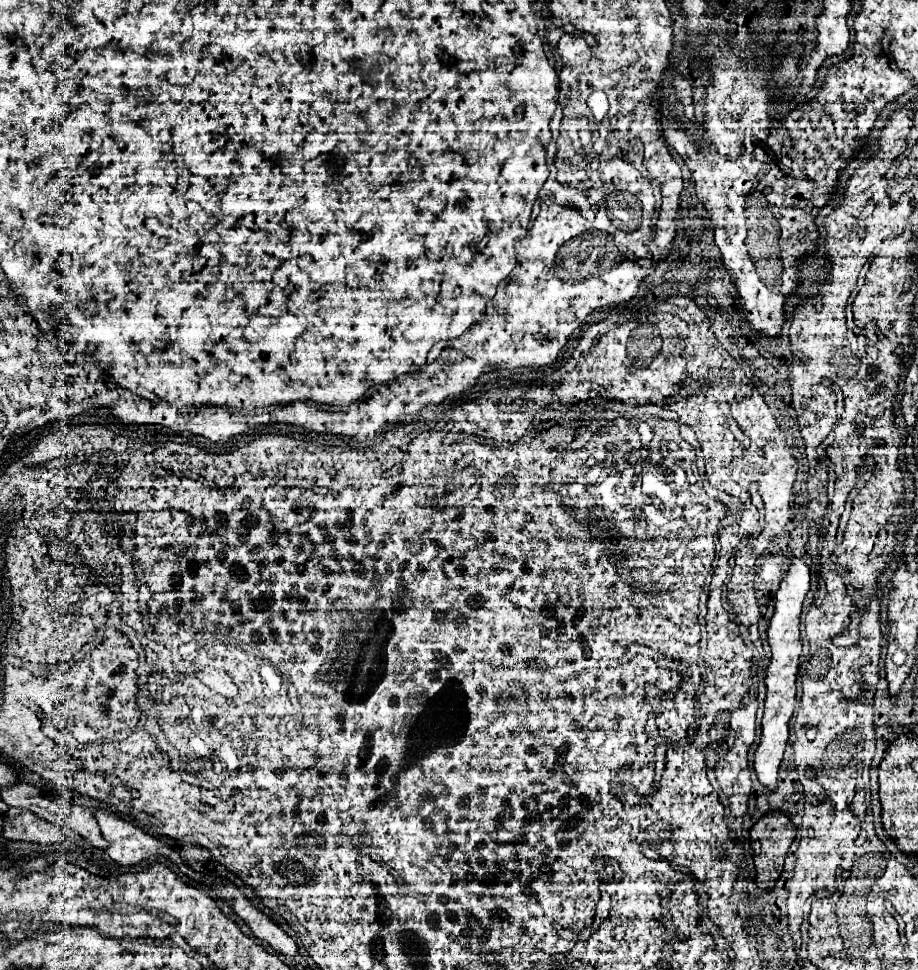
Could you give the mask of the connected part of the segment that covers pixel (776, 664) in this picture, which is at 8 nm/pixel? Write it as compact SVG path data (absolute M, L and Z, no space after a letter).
M794 558L792 568L784 574L780 590L776 592L776 606L774 606L774 616L768 626L768 644L772 650L770 664L766 668L766 702L764 702L764 716L762 716L762 738L758 744L758 750L754 754L754 770L758 774L758 780L762 782L764 788L770 792L776 790L778 784L778 768L782 762L782 754L786 748L788 740L788 720L794 710L796 702L796 674L798 674L798 658L802 654L802 642L800 642L800 610L802 602L810 590L810 570L808 566L800 560Z

